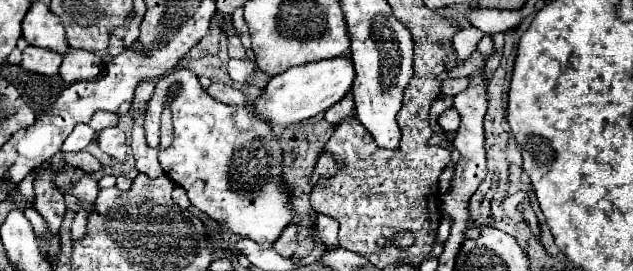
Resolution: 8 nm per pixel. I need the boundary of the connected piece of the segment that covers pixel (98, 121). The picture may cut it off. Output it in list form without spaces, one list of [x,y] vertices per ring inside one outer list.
[[[95,112],[95,116],[91,118],[89,124],[91,124],[95,130],[103,130],[103,128],[107,128],[107,126],[115,126],[115,122],[117,122],[117,116],[115,116],[115,114]]]

